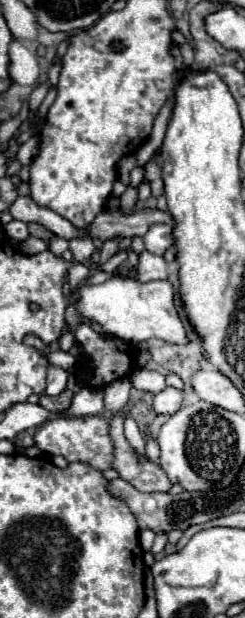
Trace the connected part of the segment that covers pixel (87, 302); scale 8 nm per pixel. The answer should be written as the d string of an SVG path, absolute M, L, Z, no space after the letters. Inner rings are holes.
M112 278L104 284L80 288L80 298L76 310L82 320L94 320L104 332L116 334L128 344L138 344L142 340L158 338L170 344L188 344L186 328L178 316L174 304L174 288L168 280L138 282L132 278Z

